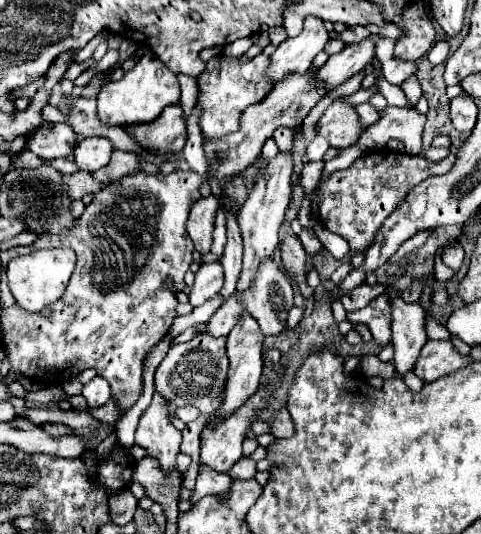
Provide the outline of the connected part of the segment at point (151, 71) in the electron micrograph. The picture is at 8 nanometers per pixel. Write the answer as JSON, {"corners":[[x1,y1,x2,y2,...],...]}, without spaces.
{"corners":[[146,52,138,64,116,82,108,82,98,96,98,120,106,126,148,124,154,122,166,106,180,102,180,84,176,74,168,70,152,52]]}

